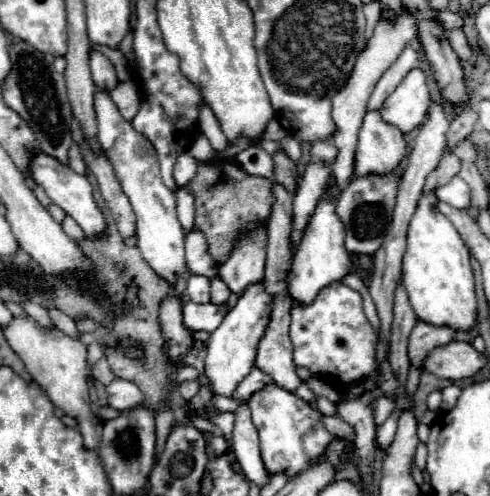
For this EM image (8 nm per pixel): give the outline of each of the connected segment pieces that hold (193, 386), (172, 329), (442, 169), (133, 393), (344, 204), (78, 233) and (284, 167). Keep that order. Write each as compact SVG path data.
M193 380L193 382L181 382L179 384L179 392L181 392L181 396L183 396L183 400L191 400L197 392L199 392L199 382L197 380Z
M165 298L161 304L161 326L165 340L169 342L169 358L175 362L181 358L181 354L191 346L191 334L183 326L181 316L181 302L179 298Z
M445 154L445 156L439 160L437 168L427 176L427 180L425 180L425 188L423 188L423 194L429 194L429 192L433 192L435 188L447 184L447 182L459 172L459 168L461 168L459 158L457 158L455 154Z
M113 380L109 386L105 386L107 392L107 400L109 406L117 408L117 410L129 410L129 408L137 408L145 404L145 396L143 392L137 388L137 384L129 382L129 380Z
M397 172L359 176L349 182L337 198L337 216L345 226L345 248L349 254L373 254L389 232L401 176Z
M67 216L67 218L63 220L63 224L61 224L61 226L63 226L63 230L65 230L65 232L67 232L67 234L69 234L69 236L75 240L75 242L81 242L81 240L85 240L85 234L83 234L83 230L79 228L79 224L77 224L77 222L75 222L71 216Z
M277 150L271 158L275 164L275 180L279 184L283 184L289 192L295 192L295 188L297 188L297 166L295 166L295 162L287 156L285 150Z

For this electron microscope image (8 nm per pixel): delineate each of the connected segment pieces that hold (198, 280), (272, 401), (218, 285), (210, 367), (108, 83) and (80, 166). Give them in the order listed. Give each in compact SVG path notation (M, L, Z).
M191 274L185 284L185 296L197 304L209 302L209 278L201 274Z
M267 384L265 388L257 390L249 400L251 418L259 432L261 440L261 456L265 462L265 468L275 472L285 472L289 478L299 474L303 468L311 466L315 458L327 448L327 444L333 440L333 436L321 426L319 418L321 412L313 410L307 402L293 396L291 392L279 388L277 384Z
M217 274L213 280L211 280L211 302L215 302L215 304L223 304L223 302L227 302L227 298L229 298L229 286L221 280L221 276Z
M265 280L249 284L243 296L237 300L235 308L223 318L221 326L207 340L207 358L205 358L205 374L211 380L211 390L223 396L231 396L237 384L249 374L255 364L257 344L269 326L269 316L273 308L273 296L265 292Z
M91 50L89 54L89 66L91 66L91 76L93 82L99 90L107 90L111 92L117 86L117 74L115 74L115 66L109 62L109 58L97 50Z
M77 146L69 150L69 168L71 168L73 172L81 174L81 176L87 176L85 162L83 162L83 158L81 158L81 152L79 152L79 148L77 148Z

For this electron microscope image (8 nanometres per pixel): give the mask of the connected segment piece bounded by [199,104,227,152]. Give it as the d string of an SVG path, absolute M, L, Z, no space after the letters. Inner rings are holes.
M201 104L201 108L199 108L199 128L201 128L201 132L207 136L207 140L211 142L211 146L217 152L225 150L227 138L225 138L223 130L221 130L221 124L219 124L217 116L213 114L213 110L207 104L205 106Z

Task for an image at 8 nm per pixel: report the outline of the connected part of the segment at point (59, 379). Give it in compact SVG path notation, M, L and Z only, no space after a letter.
M13 316L9 324L3 326L5 340L25 362L25 368L33 380L47 392L51 402L61 408L65 414L79 420L79 432L83 434L85 448L97 450L101 440L101 424L91 412L89 392L87 392L87 344L81 338L67 336L59 328L39 326L31 316Z

